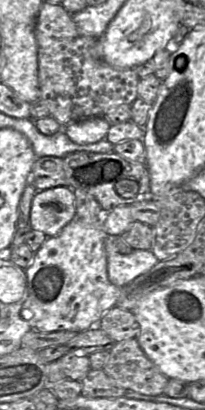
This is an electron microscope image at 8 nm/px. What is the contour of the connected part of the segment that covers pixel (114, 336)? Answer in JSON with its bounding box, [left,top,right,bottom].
[99,307,139,343]

